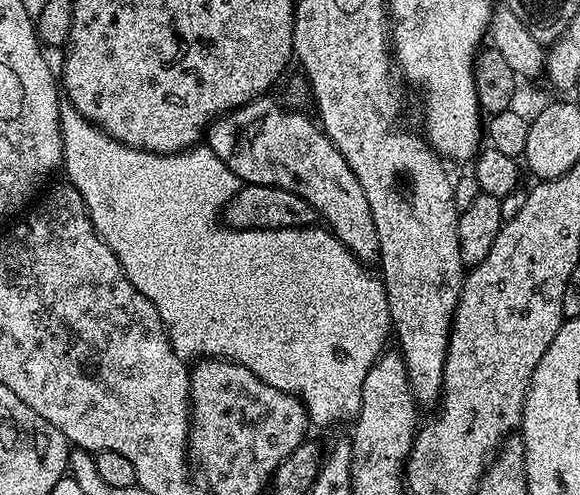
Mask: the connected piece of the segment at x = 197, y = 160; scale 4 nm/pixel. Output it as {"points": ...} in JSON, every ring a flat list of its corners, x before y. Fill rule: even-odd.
{"points":[[64,104,60,107,60,131,64,134,64,161,62,163,63,173,68,173,67,181,73,186,78,193,82,196,82,200,88,209,90,220,94,224,94,228,99,232,100,239,112,249,114,256,120,261,120,267,124,269,125,276,130,280,130,284,134,284,134,288,138,288,138,292,142,292,142,296,146,296,146,300,150,300,150,304,154,304,154,308,158,308,158,316,162,320,162,324,168,329,168,339,174,348,174,352,179,358,185,360,203,360,206,358,222,358,226,362,241,362,246,368,250,368,250,372,254,372,254,376,258,376,258,380,262,380,266,384,270,384,270,388,278,388,284,394,292,394,300,399,300,403,306,408,308,413,308,421,313,427,328,426,331,422,344,422,355,419,356,413,360,411,360,397,362,396,362,380,366,376,366,372,371,368,379,359,381,354,386,349,386,343,389,341,390,331,392,329,392,321,390,320,390,312,386,304,386,292,384,291,383,281,375,273,372,274,367,265,361,262,349,252,349,250,340,243,327,229,319,228,297,228,295,230,234,230,227,225,222,224,222,211,228,205,228,201,235,196,238,186,237,178,234,172,226,164,222,164,222,160,218,160,218,156,214,156,214,152,207,144,197,144,189,149,180,150,177,154,151,154,148,150,135,150,132,146,127,146,121,142,116,142,111,136,104,133,100,127,96,126,93,122,88,122,81,116,71,104]]}

